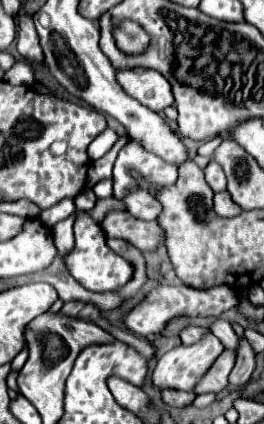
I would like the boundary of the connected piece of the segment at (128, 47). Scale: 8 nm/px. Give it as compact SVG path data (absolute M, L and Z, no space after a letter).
M116 20L114 28L114 42L124 54L142 54L150 46L148 32L132 20Z

